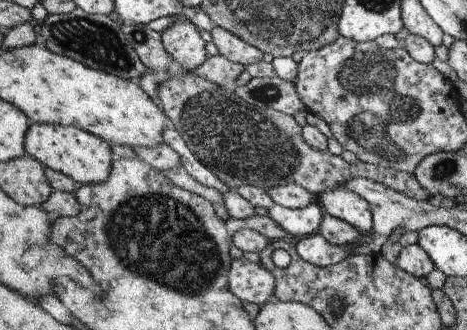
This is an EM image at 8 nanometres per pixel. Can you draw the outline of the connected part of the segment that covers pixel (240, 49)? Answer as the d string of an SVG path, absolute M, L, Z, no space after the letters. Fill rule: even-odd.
M213 25L211 31L212 41L218 49L218 53L236 64L256 64L262 60L264 52L245 43L240 36L233 35L221 26Z

